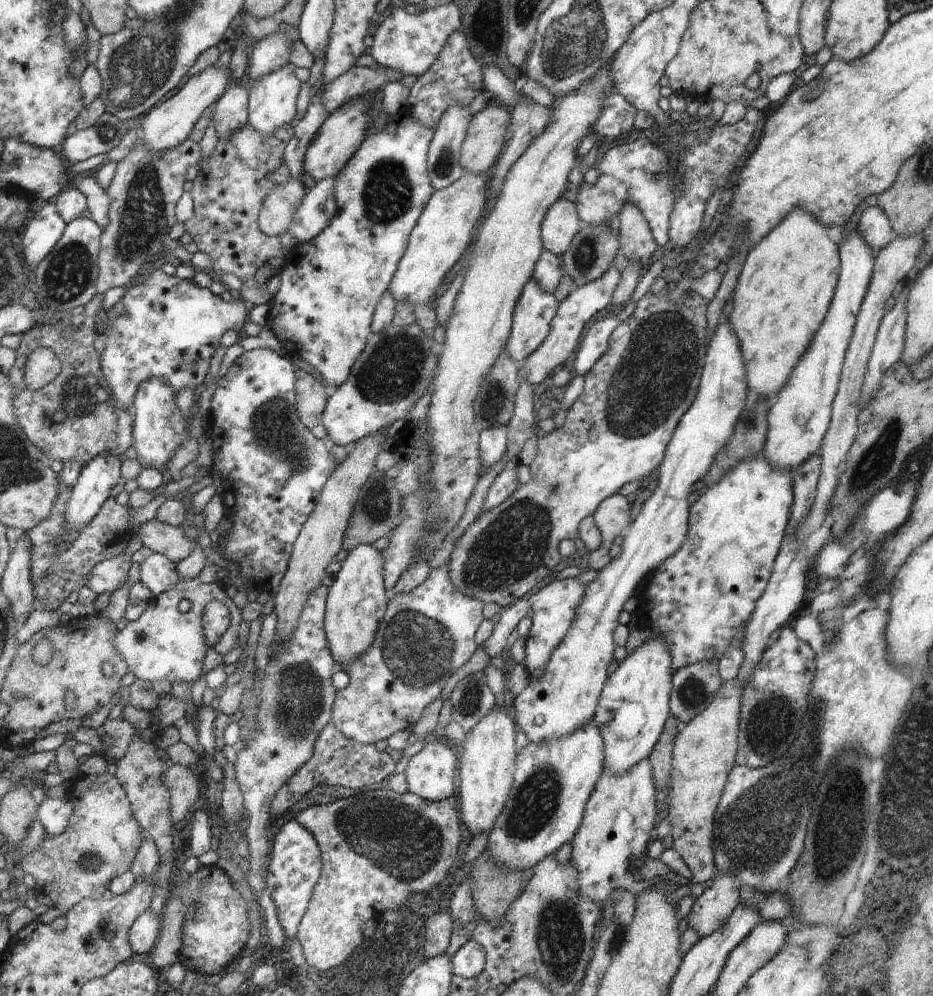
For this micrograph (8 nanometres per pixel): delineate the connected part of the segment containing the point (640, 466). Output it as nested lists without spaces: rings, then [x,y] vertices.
[[[690,290],[685,292],[681,300],[677,304],[673,304],[667,297],[667,294],[661,297],[655,296],[648,291],[636,304],[633,314],[625,321],[622,321],[615,332],[610,335],[608,340],[608,352],[601,356],[594,366],[587,372],[584,377],[583,390],[578,399],[566,411],[566,420],[561,428],[555,429],[547,435],[537,434],[537,455],[530,467],[531,479],[525,485],[521,485],[515,490],[500,506],[488,509],[478,515],[478,518],[469,524],[460,537],[455,540],[453,551],[447,564],[449,568],[449,577],[451,586],[458,592],[465,594],[468,598],[473,598],[483,602],[496,602],[502,609],[511,607],[516,604],[524,594],[528,594],[540,580],[544,580],[544,576],[551,574],[552,569],[558,566],[562,556],[558,551],[558,544],[562,540],[573,540],[577,536],[577,527],[580,522],[588,517],[593,517],[600,503],[618,493],[620,488],[626,482],[634,482],[635,480],[644,480],[647,483],[649,474],[659,468],[664,458],[666,447],[672,440],[673,432],[676,430],[678,423],[684,413],[691,407],[696,398],[703,364],[707,353],[707,304],[708,300],[699,295],[696,291]]]

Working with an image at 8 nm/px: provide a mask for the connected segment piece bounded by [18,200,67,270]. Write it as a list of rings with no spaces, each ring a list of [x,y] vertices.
[[[53,200],[39,204],[30,222],[21,230],[23,247],[18,251],[27,269],[34,270],[52,252],[52,248],[62,238],[66,225],[53,205]]]

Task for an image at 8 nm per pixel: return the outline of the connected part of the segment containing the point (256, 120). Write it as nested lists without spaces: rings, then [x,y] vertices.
[[[290,63],[280,70],[267,74],[259,81],[251,83],[247,104],[249,126],[258,134],[267,137],[283,124],[290,123],[297,114],[296,98],[300,92],[300,83],[301,81],[294,75],[294,66]]]

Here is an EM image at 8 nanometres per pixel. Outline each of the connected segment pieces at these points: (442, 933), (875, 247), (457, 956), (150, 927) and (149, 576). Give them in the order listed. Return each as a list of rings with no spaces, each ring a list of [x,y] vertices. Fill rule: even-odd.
[[[432,910],[426,922],[426,940],[422,946],[426,958],[436,958],[446,954],[452,927],[453,920],[449,911],[443,914]]]
[[[879,206],[865,209],[860,216],[857,232],[875,257],[897,237],[891,222]]]
[[[470,939],[453,954],[451,963],[452,975],[467,979],[477,978],[485,967],[484,949],[479,942]]]
[[[148,909],[141,914],[129,930],[129,945],[136,954],[146,954],[151,952],[158,940],[161,929],[160,916]]]
[[[152,553],[140,565],[140,580],[154,598],[172,590],[179,581],[177,564],[160,553]]]

